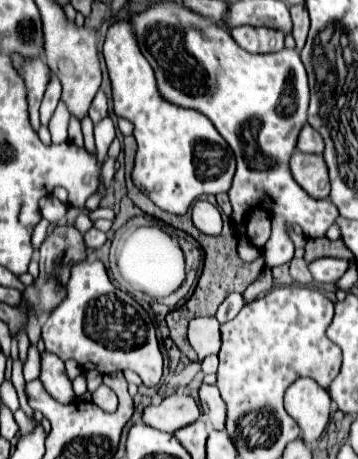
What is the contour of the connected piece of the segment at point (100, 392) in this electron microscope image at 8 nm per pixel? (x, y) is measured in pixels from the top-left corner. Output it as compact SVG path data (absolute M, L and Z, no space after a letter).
M101 384L95 392L91 392L91 402L97 404L99 408L107 410L107 412L115 412L117 410L117 396L111 388L107 388L105 384Z

